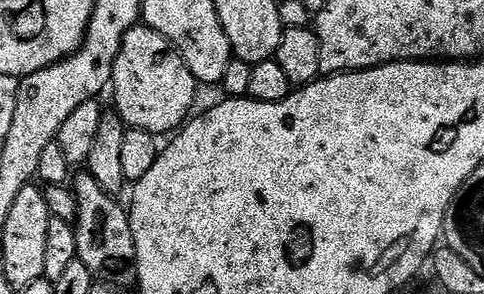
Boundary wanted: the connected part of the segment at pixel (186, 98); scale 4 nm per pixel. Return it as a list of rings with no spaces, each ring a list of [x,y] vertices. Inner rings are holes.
[[[146,24],[135,26],[128,32],[121,44],[121,52],[117,52],[109,87],[110,93],[115,93],[114,113],[122,118],[124,126],[156,136],[178,131],[192,113],[195,89],[197,83],[193,72],[189,72],[179,51],[161,36],[161,32]]]

